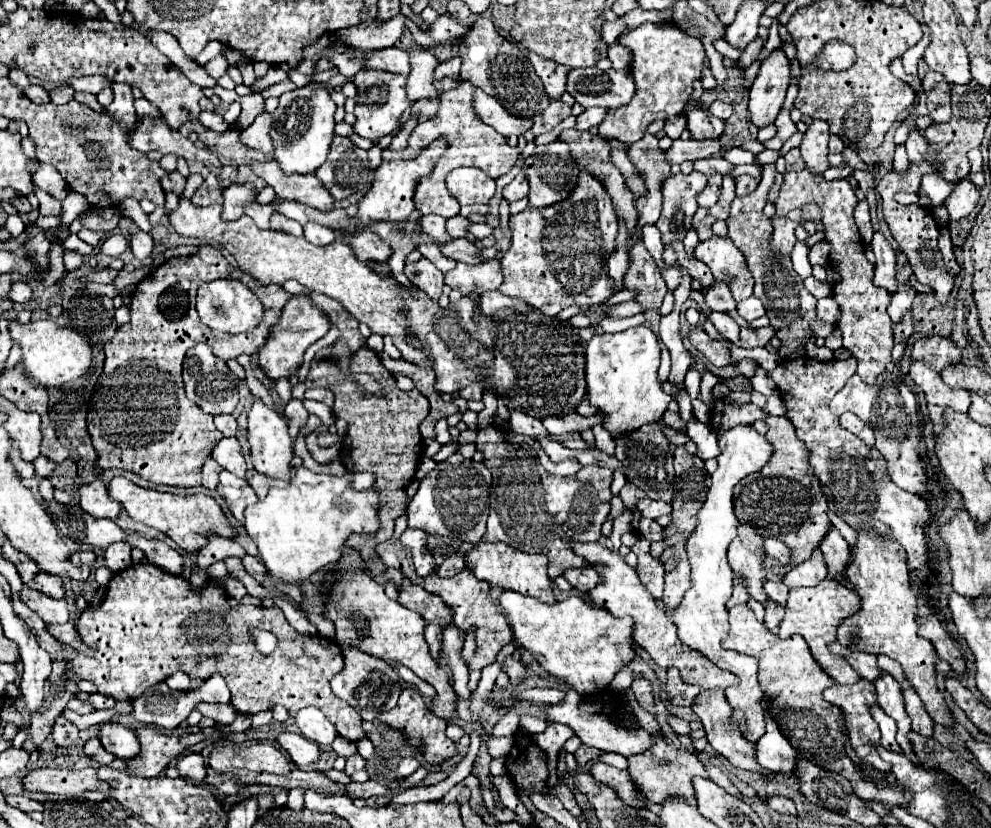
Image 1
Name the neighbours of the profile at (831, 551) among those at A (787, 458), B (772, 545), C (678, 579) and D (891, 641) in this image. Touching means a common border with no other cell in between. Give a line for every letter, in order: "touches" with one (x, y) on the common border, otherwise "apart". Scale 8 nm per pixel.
A: touches (825, 536)
B: apart
C: apart
D: touches (845, 567)

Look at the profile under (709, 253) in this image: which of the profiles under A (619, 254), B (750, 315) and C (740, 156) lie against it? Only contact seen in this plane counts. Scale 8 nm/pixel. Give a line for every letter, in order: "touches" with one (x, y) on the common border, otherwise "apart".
A: apart
B: touches (746, 298)
C: apart

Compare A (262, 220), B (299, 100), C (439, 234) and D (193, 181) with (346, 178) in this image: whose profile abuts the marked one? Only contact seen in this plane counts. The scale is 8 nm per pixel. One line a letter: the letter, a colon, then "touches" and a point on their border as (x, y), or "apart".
A: apart
B: touches (326, 155)
C: apart
D: apart

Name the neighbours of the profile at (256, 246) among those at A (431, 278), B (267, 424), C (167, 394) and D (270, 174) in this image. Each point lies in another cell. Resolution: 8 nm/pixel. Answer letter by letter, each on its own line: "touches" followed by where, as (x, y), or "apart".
A: touches (428, 295)
B: apart
C: touches (257, 280)
D: apart

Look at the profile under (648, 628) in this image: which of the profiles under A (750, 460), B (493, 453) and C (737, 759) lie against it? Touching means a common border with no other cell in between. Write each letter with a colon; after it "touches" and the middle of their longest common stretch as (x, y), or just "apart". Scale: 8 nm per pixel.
A: touches (697, 650)
B: touches (580, 555)
C: touches (713, 691)

